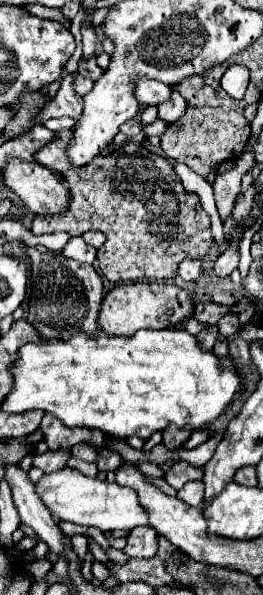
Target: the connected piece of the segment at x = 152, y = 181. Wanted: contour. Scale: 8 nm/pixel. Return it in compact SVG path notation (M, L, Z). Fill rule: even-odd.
M63 129L55 133L55 139L47 145L43 145L33 159L41 165L45 165L51 171L69 171L69 207L65 213L57 215L35 215L33 219L33 233L55 233L55 231L67 231L71 235L81 235L85 231L101 231L107 235L105 245L97 251L101 273L111 283L127 283L143 277L175 277L177 275L177 263L187 257L203 259L213 245L209 215L203 211L199 197L195 193L187 193L173 171L173 163L167 157L155 155L155 153L143 153L141 145L125 143L117 149L113 149L107 155L99 155L89 167L69 167L69 161L65 159L65 143L71 139L71 129Z

